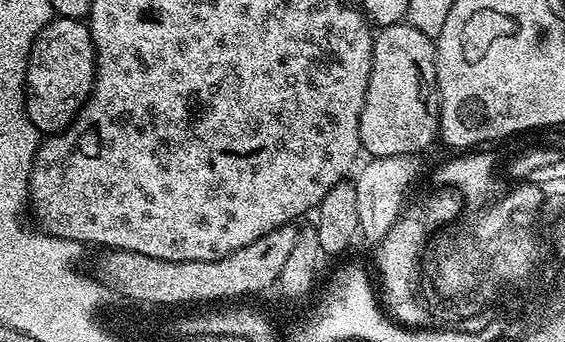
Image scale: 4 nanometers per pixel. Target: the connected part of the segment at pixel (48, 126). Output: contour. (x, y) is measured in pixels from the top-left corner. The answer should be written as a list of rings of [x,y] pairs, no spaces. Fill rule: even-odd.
[[[56,16],[40,32],[31,48],[27,64],[27,114],[40,134],[59,135],[70,130],[76,117],[83,112],[95,88],[95,44],[91,42],[90,28],[74,17]]]

